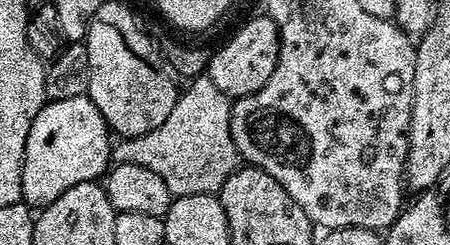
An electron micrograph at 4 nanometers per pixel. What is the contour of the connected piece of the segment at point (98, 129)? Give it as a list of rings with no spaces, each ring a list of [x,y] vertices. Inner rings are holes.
[[[85,93],[44,102],[37,117],[33,117],[33,125],[29,125],[29,137],[25,141],[22,202],[32,209],[42,209],[57,201],[57,197],[61,197],[65,189],[73,189],[73,185],[102,180],[112,162],[113,141],[110,138],[112,136],[107,122],[101,117],[97,105],[93,105],[93,101]]]

